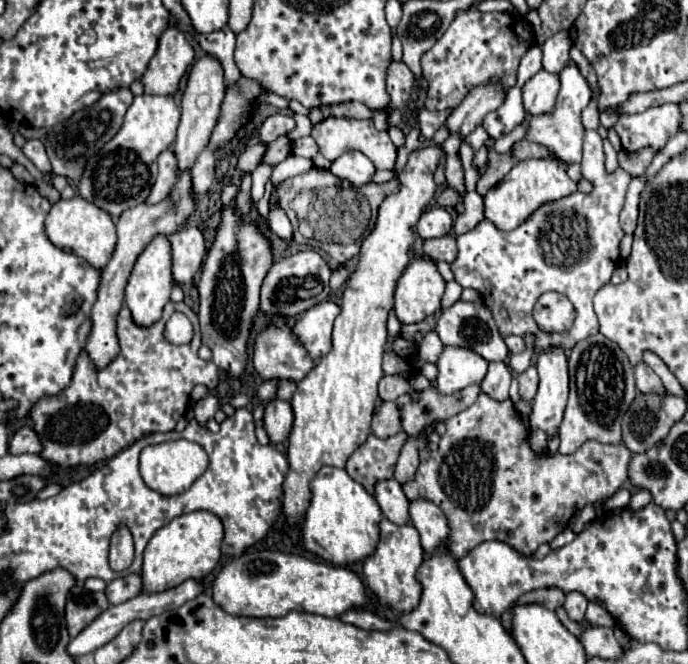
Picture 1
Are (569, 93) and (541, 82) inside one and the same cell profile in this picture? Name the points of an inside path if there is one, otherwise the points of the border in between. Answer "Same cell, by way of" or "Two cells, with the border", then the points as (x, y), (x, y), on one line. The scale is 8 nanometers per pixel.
Two cells, with the border (530, 116), (542, 116), (554, 112), (556, 99), (558, 98), (558, 93), (560, 90), (559, 76)

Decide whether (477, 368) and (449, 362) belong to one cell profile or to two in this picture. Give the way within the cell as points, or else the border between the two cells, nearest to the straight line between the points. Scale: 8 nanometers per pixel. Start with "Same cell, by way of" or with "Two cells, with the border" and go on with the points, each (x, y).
Same cell, by way of (463, 367)

